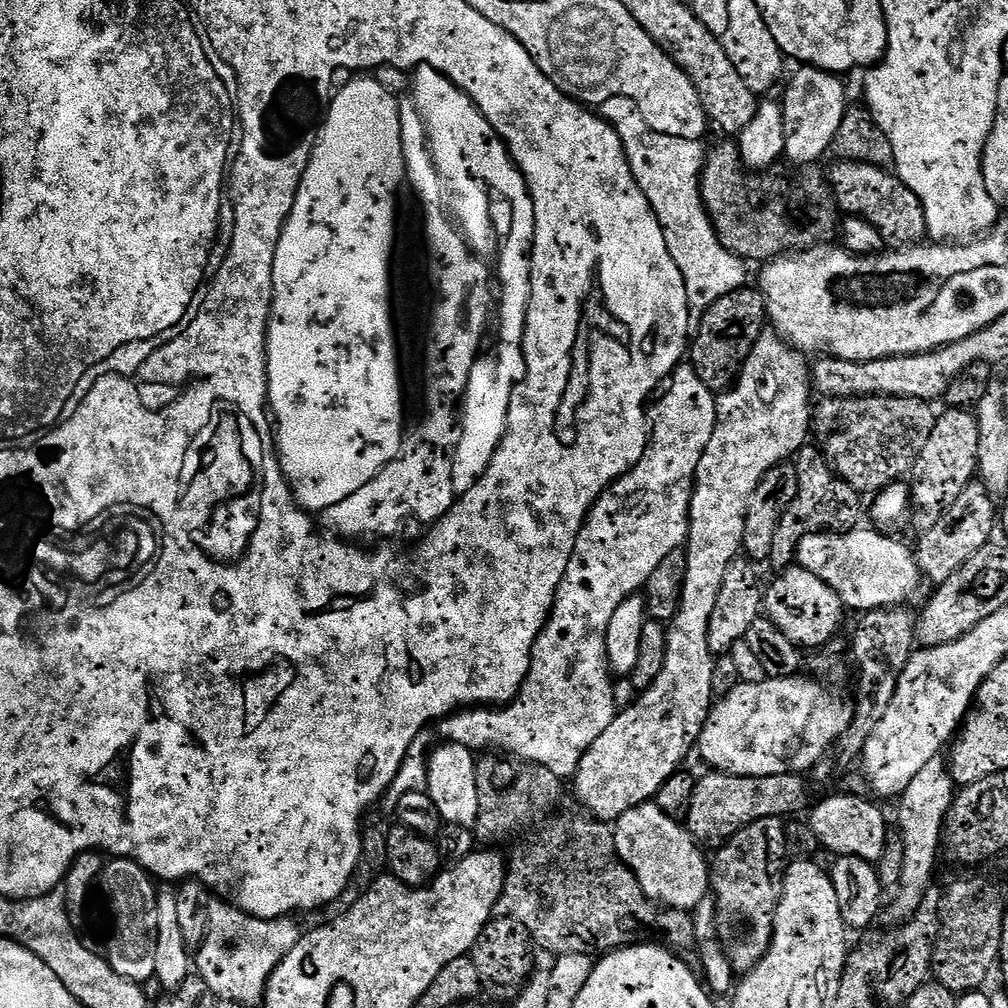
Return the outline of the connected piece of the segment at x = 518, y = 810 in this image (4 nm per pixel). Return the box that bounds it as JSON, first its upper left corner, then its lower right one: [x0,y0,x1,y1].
[474,754,703,977]

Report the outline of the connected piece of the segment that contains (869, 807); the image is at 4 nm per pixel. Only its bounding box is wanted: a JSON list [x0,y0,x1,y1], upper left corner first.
[810,794,890,865]

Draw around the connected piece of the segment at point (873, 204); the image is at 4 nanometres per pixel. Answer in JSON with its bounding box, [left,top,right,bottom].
[826,159,928,250]

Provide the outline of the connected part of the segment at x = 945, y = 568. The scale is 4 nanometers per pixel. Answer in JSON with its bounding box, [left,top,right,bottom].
[915,480,996,586]

